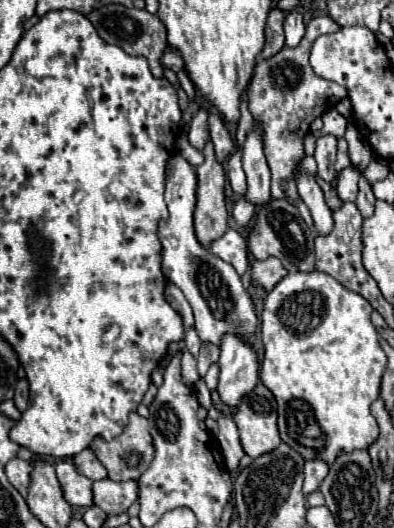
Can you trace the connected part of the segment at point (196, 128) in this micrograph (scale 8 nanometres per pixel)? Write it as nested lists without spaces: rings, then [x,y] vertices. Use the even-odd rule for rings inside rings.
[[[203,107],[201,111],[195,113],[195,117],[191,121],[191,129],[189,129],[189,141],[199,151],[205,147],[205,143],[209,139],[209,133],[207,133],[207,117],[209,117],[209,111]]]

